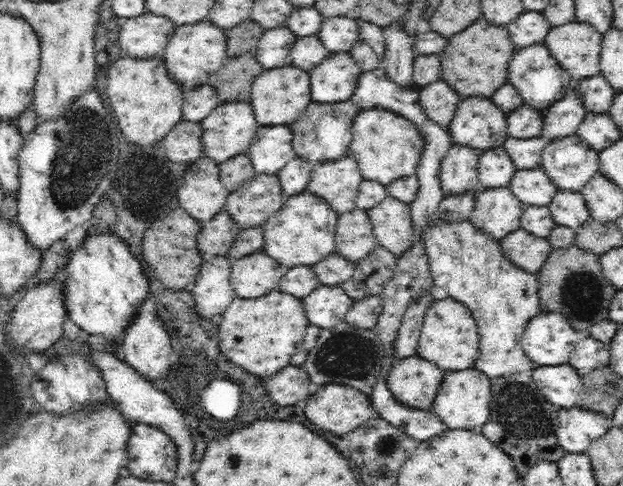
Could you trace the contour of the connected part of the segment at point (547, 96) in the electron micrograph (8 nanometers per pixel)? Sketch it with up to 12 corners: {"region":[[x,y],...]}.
{"region":[[546,45],[512,56],[522,105],[545,112],[573,82]]}

